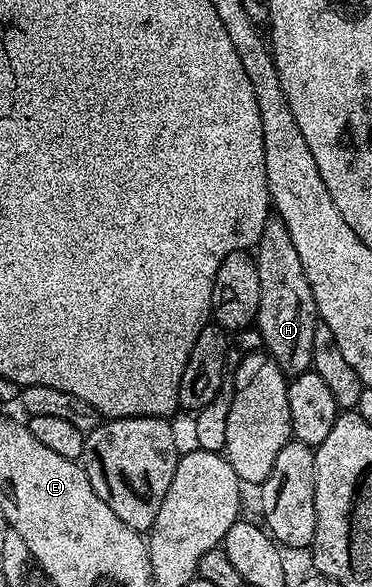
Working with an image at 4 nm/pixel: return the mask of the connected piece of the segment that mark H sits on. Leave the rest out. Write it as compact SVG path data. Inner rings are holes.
M270 217L263 228L263 236L259 236L255 247L255 261L261 289L255 329L261 334L262 347L285 375L302 374L313 364L313 341L319 319L315 296L311 296L303 264L299 264L299 252L295 252L291 232L287 232L280 218Z

